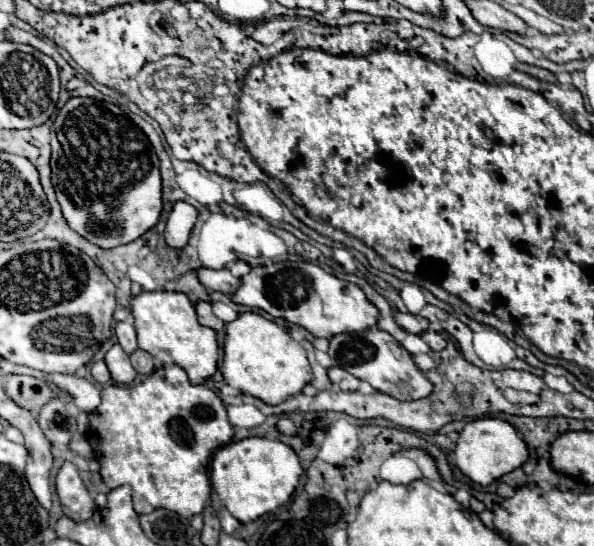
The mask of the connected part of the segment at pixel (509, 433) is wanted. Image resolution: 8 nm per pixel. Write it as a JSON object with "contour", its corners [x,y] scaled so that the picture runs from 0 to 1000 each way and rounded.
{"contour":[[[805,766],[788,773],[774,791],[764,821],[768,857],[791,883],[808,890],[822,890],[835,883],[842,872],[869,861],[886,846],[886,839],[889,839],[889,821],[875,802],[875,795],[869,795],[869,784],[838,766]]]}

